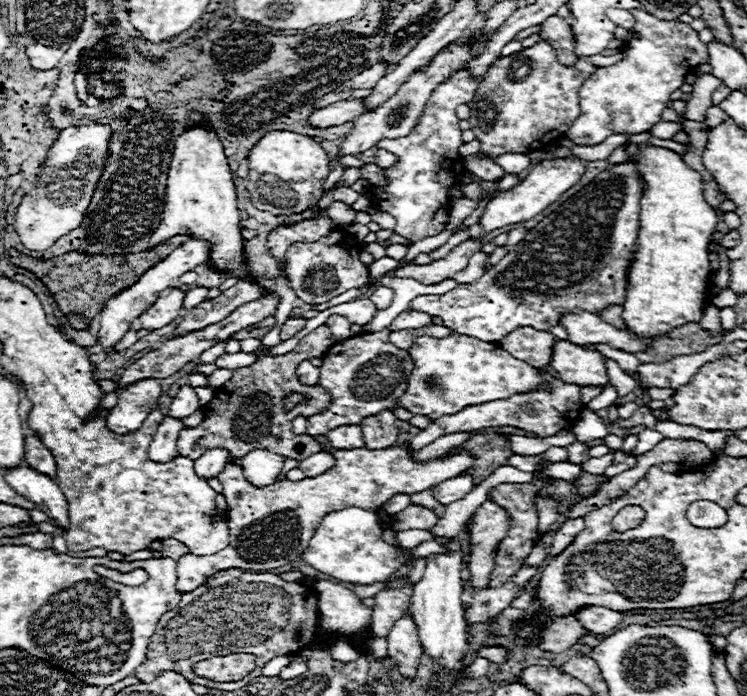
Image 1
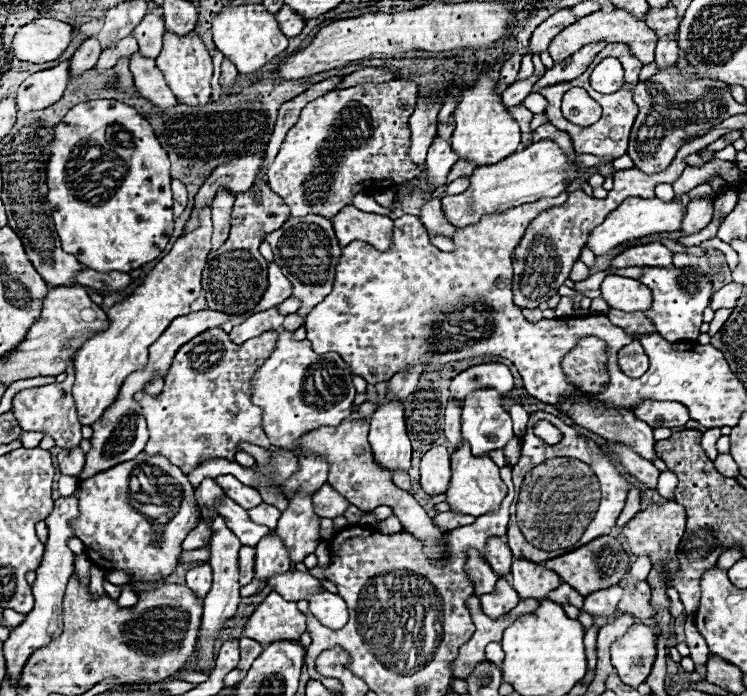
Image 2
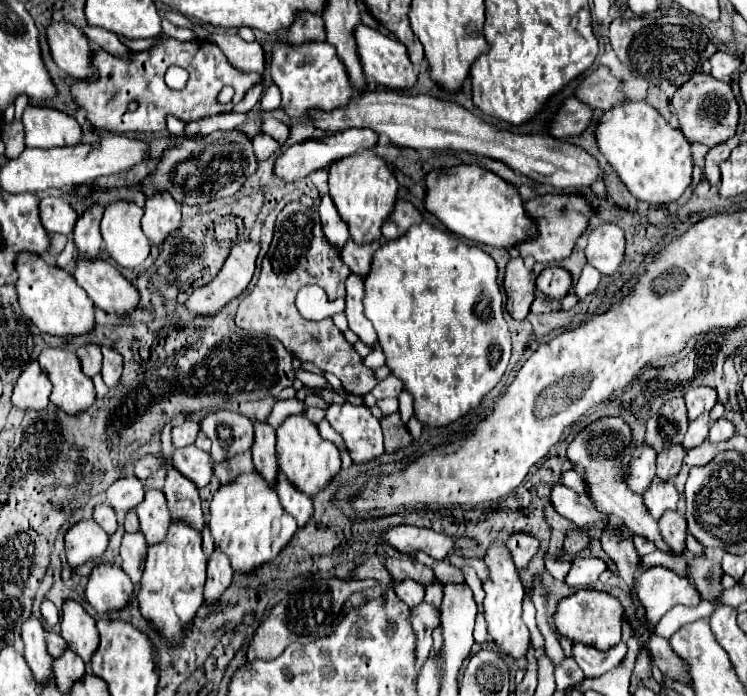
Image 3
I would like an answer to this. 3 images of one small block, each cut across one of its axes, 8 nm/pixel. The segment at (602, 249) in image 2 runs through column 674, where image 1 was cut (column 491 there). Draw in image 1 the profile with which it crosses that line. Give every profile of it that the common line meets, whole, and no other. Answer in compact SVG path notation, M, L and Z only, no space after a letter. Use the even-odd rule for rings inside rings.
M552 158L552 160L542 160L538 166L534 166L530 170L530 174L516 184L512 190L498 194L496 198L490 200L490 204L486 206L480 224L482 224L482 232L492 232L496 228L508 226L508 224L518 224L518 222L526 222L530 218L534 218L536 214L540 214L548 204L552 204L554 200L558 200L568 188L572 188L586 172L586 162L580 158Z

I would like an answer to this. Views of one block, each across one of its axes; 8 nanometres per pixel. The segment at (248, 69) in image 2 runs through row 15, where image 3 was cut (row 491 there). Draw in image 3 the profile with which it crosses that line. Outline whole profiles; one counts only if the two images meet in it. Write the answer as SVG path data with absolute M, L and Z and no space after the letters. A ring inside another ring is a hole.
M258 472L242 474L234 484L220 486L210 504L210 532L214 548L230 558L232 570L238 574L252 574L262 564L274 560L292 540L296 530L296 520L280 506L276 492Z

